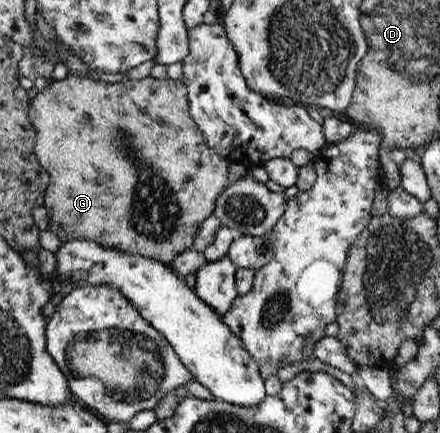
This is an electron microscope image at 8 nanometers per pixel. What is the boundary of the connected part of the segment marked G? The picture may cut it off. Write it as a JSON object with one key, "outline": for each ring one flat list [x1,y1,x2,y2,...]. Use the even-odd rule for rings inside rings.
{"outline":[[69,73,61,81,51,79,49,85,39,91,31,101,30,117,38,132,37,156,51,175,51,183,44,192,43,205,47,209,50,220,47,229,56,235,59,244,85,239,119,251,143,251,139,247,149,245,149,247,157,247,159,251,173,251,173,253,138,254,143,257,151,257,155,261,161,261,167,265,175,259,175,256,179,255,179,252,193,248,199,228,202,227,206,218,214,213,218,197,222,195,223,189,228,185,227,173,229,173,230,162,215,153,215,150,206,144,205,134,190,113,189,91,186,90,185,83,180,79,170,79,168,76,163,79,154,79,149,76,140,81,125,78,124,81,118,83,104,83]]}

